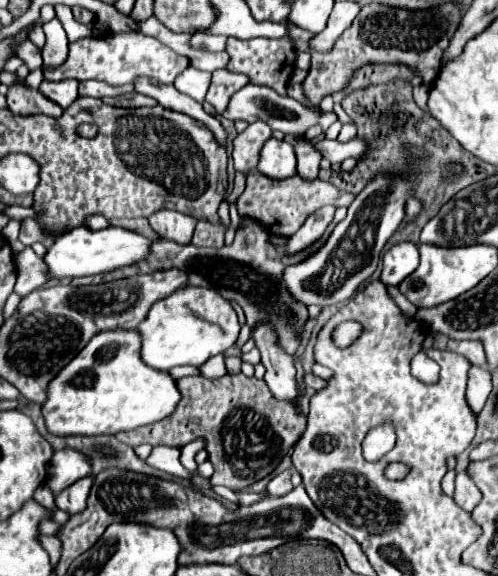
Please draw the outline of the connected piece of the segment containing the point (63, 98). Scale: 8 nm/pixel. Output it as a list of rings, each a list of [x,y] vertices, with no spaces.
[[[42,80],[38,90],[44,92],[44,96],[48,96],[48,100],[60,104],[64,110],[78,98],[78,82],[76,80],[62,80],[60,84]]]

